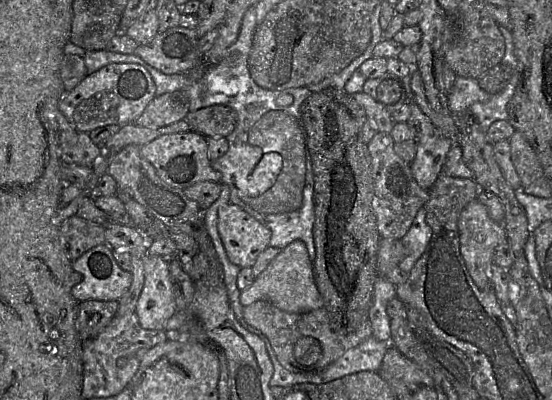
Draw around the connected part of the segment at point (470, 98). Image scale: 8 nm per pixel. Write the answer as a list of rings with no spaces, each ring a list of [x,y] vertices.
[[[456,76],[455,83],[448,92],[448,105],[451,112],[463,114],[477,102],[486,102],[492,95],[485,92],[477,79]]]

